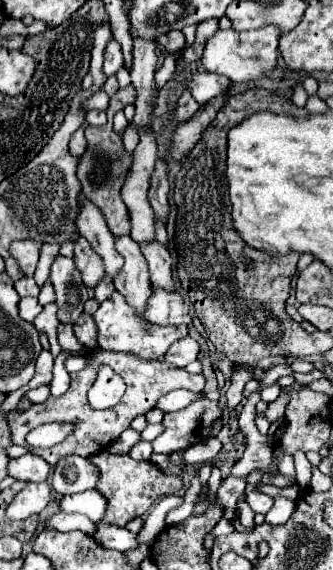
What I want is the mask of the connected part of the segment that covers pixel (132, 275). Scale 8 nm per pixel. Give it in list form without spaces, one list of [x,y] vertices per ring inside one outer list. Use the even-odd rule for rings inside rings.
[[[130,235],[116,239],[116,251],[124,257],[124,265],[120,275],[114,279],[114,287],[142,315],[146,299],[150,297],[150,275],[146,259],[140,251],[140,245],[132,243]]]

